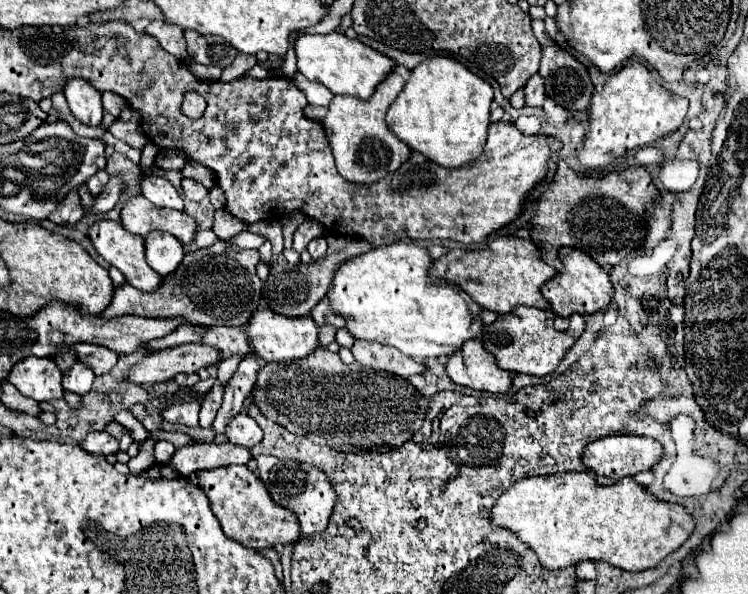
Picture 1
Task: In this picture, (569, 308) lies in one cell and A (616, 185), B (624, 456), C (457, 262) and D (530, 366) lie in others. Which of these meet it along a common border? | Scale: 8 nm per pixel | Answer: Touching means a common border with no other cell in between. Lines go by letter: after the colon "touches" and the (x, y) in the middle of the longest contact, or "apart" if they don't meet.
A: touches (581, 251)
B: apart
C: touches (543, 294)
D: touches (568, 321)

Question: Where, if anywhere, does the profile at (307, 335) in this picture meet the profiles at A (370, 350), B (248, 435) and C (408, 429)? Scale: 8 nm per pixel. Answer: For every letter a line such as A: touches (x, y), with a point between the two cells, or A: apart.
A: apart
B: apart
C: touches (294, 360)

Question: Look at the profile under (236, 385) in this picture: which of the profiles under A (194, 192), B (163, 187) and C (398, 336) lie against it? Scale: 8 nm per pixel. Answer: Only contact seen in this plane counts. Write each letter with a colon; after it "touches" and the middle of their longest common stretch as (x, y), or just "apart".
A: apart
B: apart
C: apart

